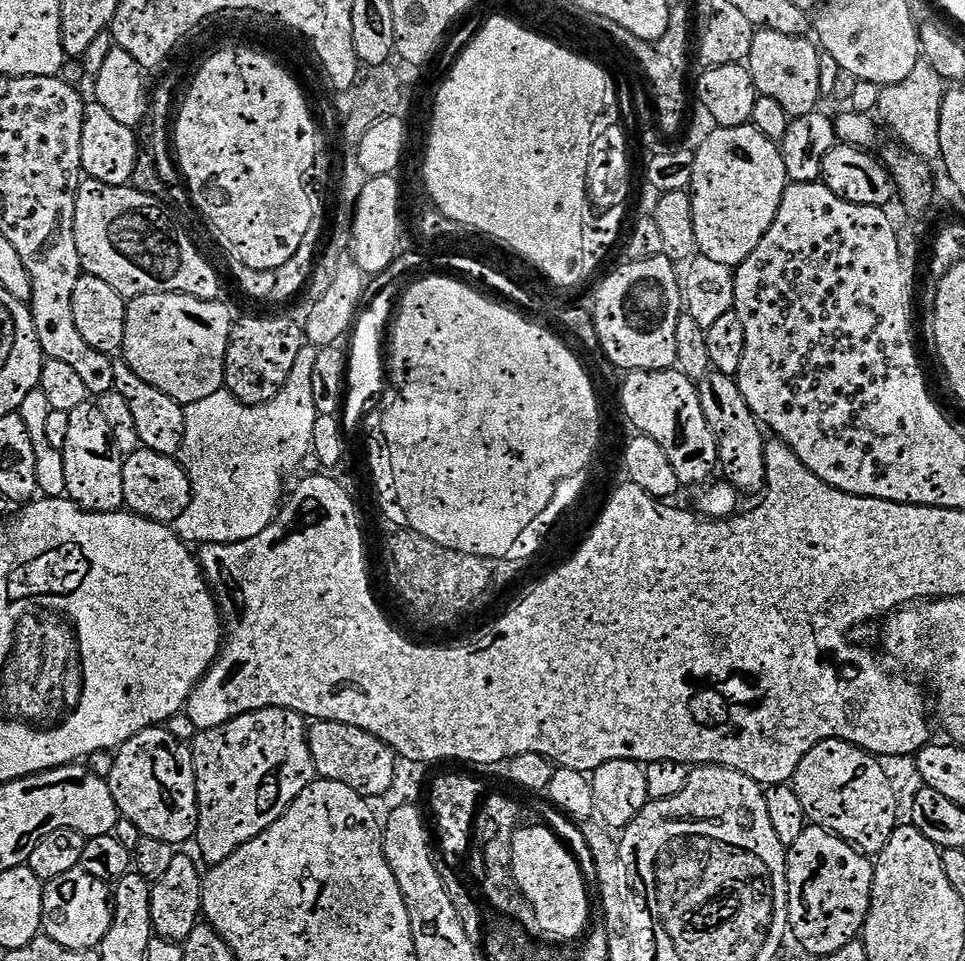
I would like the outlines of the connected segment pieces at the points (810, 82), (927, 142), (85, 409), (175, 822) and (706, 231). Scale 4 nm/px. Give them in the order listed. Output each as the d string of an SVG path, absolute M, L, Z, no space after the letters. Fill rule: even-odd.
M757 30L746 67L759 95L776 99L786 114L794 118L805 116L821 107L822 97L819 90L819 58L821 49L808 36L778 34L778 30Z
M923 58L914 66L914 70L910 70L910 74L906 74L906 78L902 78L902 82L894 82L886 88L888 124L900 139L897 141L920 159L929 162L940 160L940 115L945 91L945 80L932 63Z
M89 402L78 406L78 410L68 413L70 430L66 434L66 446L62 449L66 466L66 496L80 508L88 512L119 512L124 508L122 494L122 470L124 455L118 450L114 438L110 434L110 425L102 415L99 403Z
M167 727L147 728L130 738L121 748L115 749L113 769L107 778L110 794L118 806L123 819L138 826L141 837L158 838L158 842L170 842L181 846L193 839L198 826L198 794L196 793L196 771L192 761L192 749L180 741Z
M751 123L733 128L719 126L695 149L694 178L690 195L694 206L694 238L699 255L711 258L714 262L722 262L727 268L735 269L762 242L766 230L774 222L778 214L778 206L782 202L782 194L789 186L786 174L786 162L782 162L779 143L766 134L762 134Z

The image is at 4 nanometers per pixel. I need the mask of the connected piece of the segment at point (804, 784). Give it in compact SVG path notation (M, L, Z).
M823 740L798 766L794 787L809 821L825 828L865 854L879 854L898 826L893 787L879 759L844 740Z

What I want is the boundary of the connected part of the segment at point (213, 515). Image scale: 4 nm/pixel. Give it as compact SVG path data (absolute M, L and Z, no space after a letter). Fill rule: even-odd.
M305 346L294 362L294 370L284 389L265 404L244 404L235 394L221 390L202 398L199 402L184 405L186 434L178 453L184 473L192 483L190 506L178 518L174 531L185 544L237 544L250 538L258 538L266 526L274 523L286 496L284 479L312 452L314 426L318 415L314 406L314 362L317 349Z

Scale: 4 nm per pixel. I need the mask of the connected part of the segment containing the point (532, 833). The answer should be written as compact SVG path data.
M536 824L516 829L512 847L512 880L515 887L517 884L524 891L536 915L536 924L542 931L557 936L560 942L572 942L585 935L589 927L588 888L584 885L579 862L564 849L563 842L550 829L539 828Z

